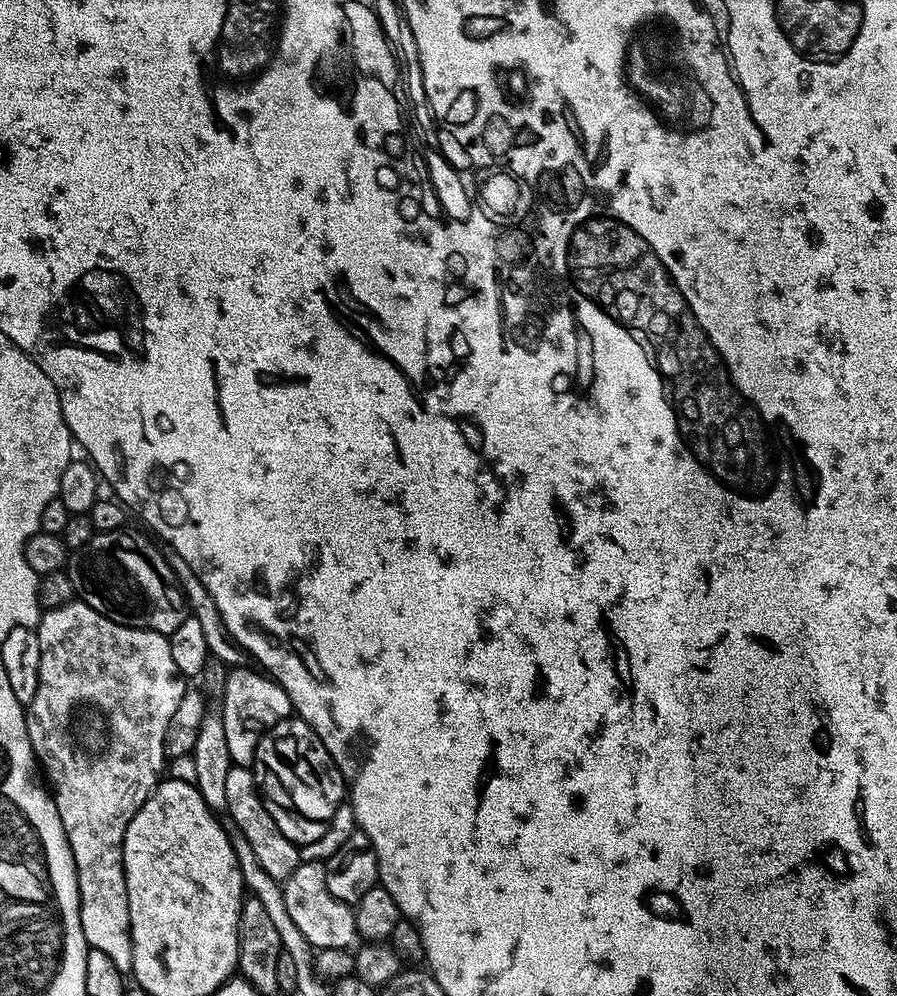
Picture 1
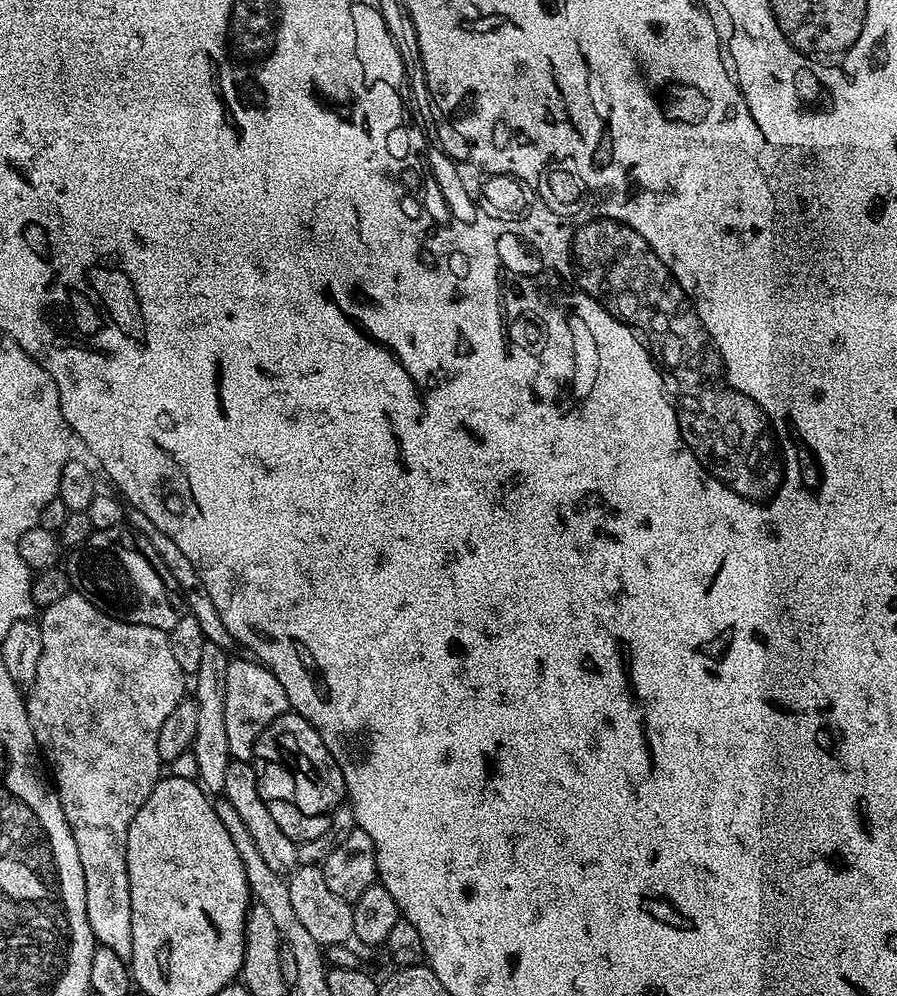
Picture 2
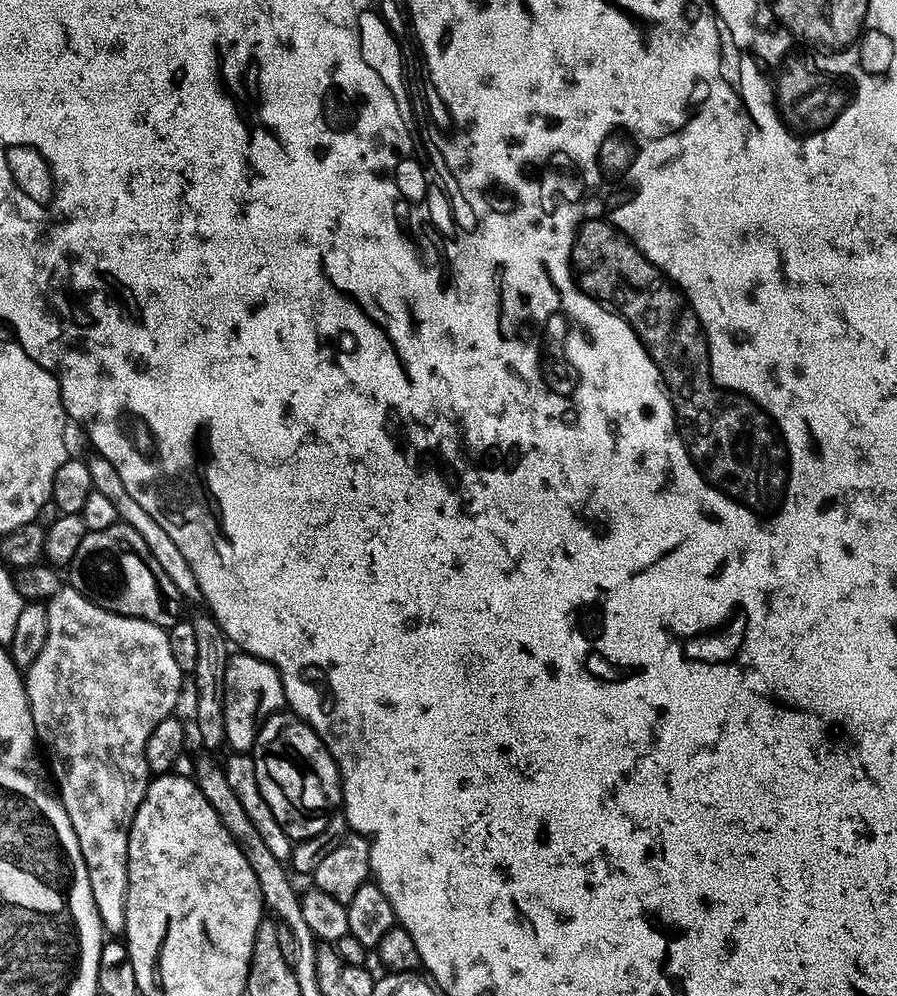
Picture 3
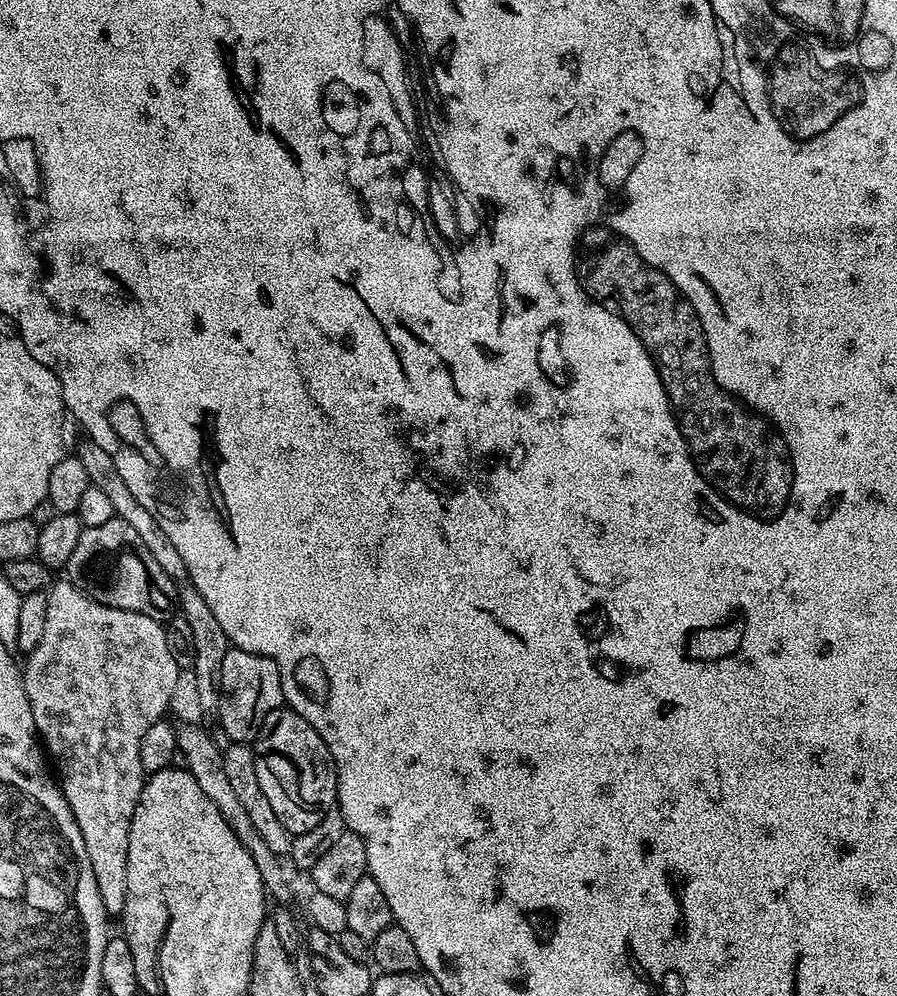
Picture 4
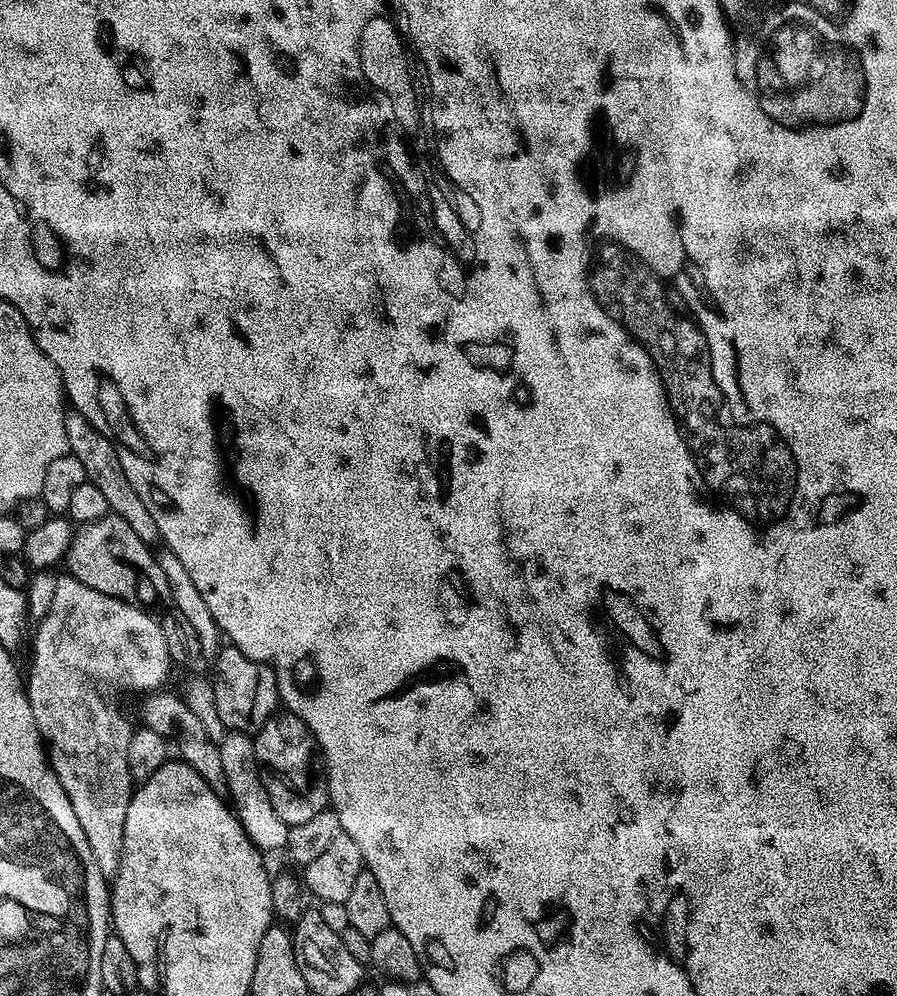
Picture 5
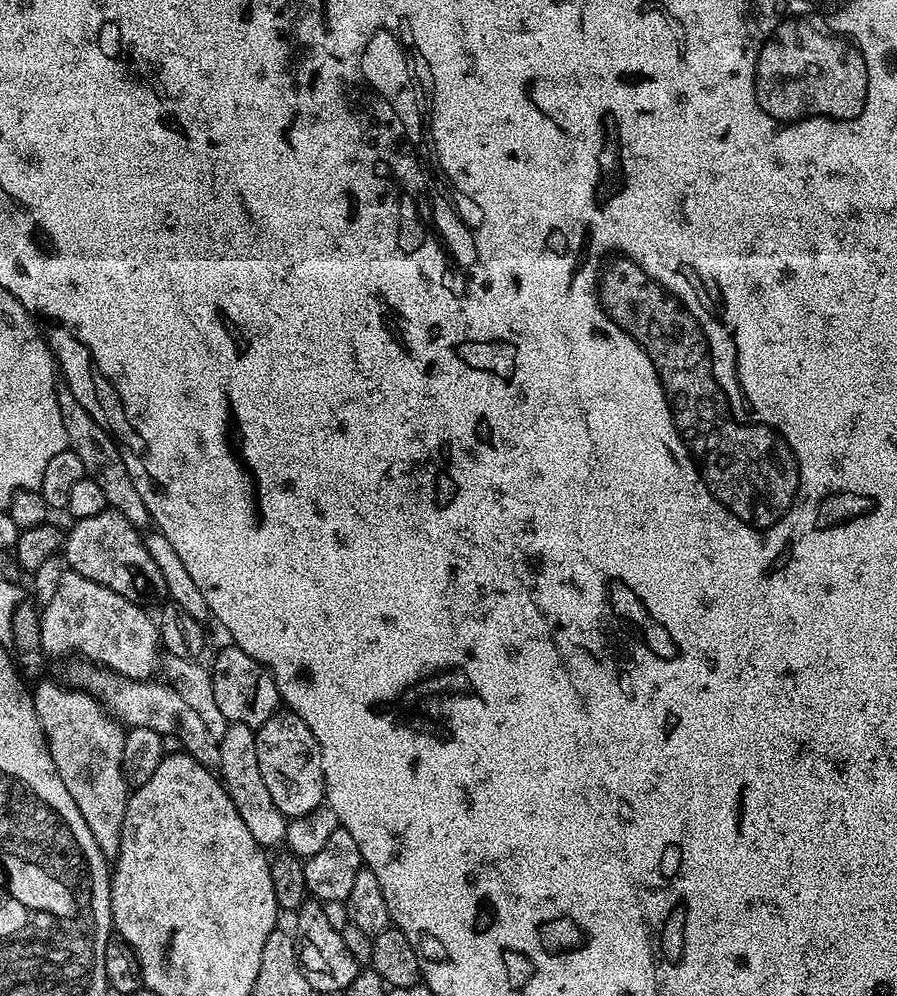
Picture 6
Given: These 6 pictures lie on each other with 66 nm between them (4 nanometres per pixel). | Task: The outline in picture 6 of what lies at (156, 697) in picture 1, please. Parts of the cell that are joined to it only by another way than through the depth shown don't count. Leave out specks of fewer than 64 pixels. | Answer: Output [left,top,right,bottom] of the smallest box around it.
[32,570,162,858]

